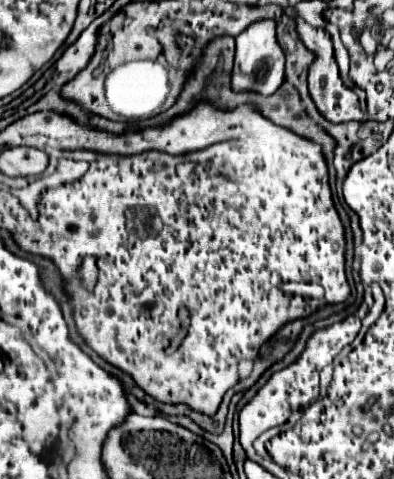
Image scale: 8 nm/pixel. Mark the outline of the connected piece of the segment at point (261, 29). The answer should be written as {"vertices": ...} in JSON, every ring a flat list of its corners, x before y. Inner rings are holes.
{"vertices":[[262,20,252,26,248,26,240,38,236,38,236,58,234,58,234,70,232,70,232,92,256,92,262,96,274,94,284,80,284,52,276,42,272,20]]}

